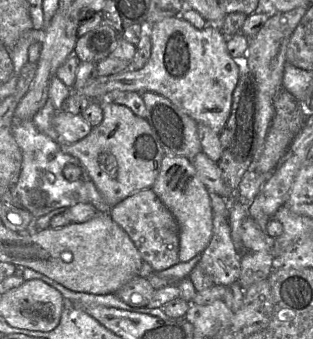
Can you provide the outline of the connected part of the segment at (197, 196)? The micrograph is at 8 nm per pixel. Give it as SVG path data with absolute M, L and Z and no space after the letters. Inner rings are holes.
M165 155L151 190L177 220L180 262L186 262L196 255L202 254L212 237L214 213L211 207L210 192L199 179L191 160L182 156Z

